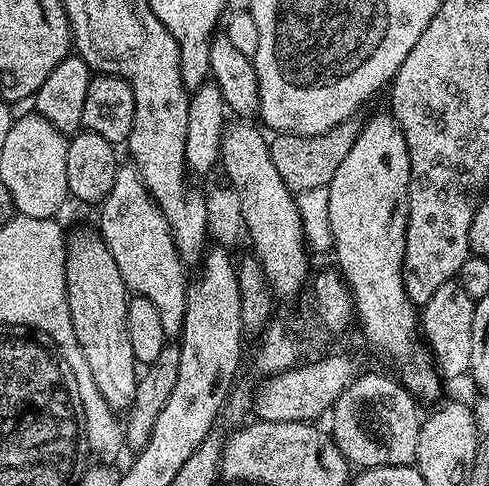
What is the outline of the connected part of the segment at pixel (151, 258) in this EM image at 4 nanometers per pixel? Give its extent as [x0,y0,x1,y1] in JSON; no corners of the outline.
[98,166,190,290]

